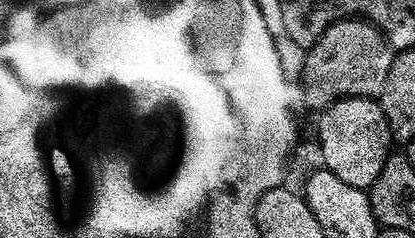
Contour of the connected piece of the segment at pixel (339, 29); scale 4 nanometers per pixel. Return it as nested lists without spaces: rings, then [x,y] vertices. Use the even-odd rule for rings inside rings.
[[[365,18],[338,20],[305,53],[302,61],[302,98],[315,110],[348,96],[381,97],[395,53],[382,31]]]

